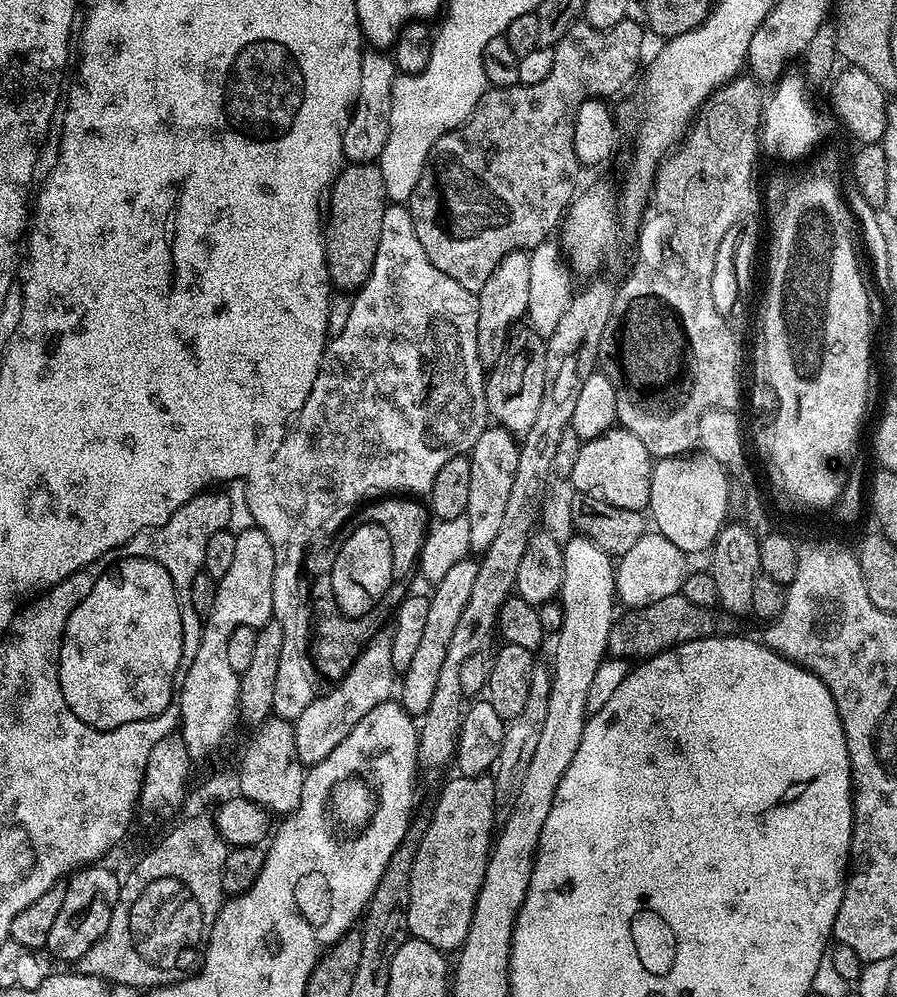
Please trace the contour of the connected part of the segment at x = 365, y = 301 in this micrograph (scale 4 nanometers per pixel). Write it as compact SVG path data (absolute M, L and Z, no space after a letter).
M389 203L386 214L382 214L382 238L378 238L378 254L374 258L374 266L370 278L351 297L350 319L346 321L346 327L342 334L331 337L325 349L324 357L320 363L318 374L314 378L314 386L310 390L310 398L302 406L302 410L292 421L288 432L284 435L282 446L258 466L258 470L251 472L246 477L248 489L244 492L244 500L248 503L248 512L252 515L251 523L264 531L266 538L270 538L270 546L274 546L274 586L273 586L273 612L272 619L282 626L282 654L278 657L278 679L274 682L274 706L275 715L284 720L295 721L314 702L318 695L316 680L318 673L312 664L309 652L309 636L312 632L313 609L308 608L308 584L304 581L304 555L308 547L319 538L323 532L339 533L340 529L351 519L369 498L379 497L381 494L420 494L416 492L431 493L434 486L434 478L450 458L471 453L474 442L482 438L482 434L490 426L488 407L486 406L486 394L484 393L484 382L486 369L478 358L478 302L477 293L466 290L466 286L458 286L454 278L442 274L430 258L426 258L426 250L422 242L418 242L418 230L414 230L414 218L407 207L402 204Z

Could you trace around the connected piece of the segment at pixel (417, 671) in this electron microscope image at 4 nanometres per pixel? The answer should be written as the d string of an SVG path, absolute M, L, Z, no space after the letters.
M465 558L455 562L446 576L434 584L428 596L430 610L426 617L426 626L422 633L414 658L410 658L410 666L402 674L398 684L398 700L413 717L423 717L430 706L430 698L434 698L434 690L438 690L438 670L442 670L442 661L446 658L446 650L450 647L450 637L454 635L460 621L462 609L470 598L470 589L474 587L474 577L478 575L478 563L475 559Z

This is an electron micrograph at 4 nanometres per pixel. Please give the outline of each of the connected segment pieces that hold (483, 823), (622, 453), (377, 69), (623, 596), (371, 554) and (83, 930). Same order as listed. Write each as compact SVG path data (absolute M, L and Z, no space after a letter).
M491 775L462 776L454 778L440 792L436 809L428 820L428 828L414 858L410 874L410 902L408 903L408 931L415 939L430 942L430 946L445 954L455 953L466 942L466 930L470 930L470 918L474 914L474 902L486 874L488 853L492 850L494 829L498 824L496 791Z
M614 426L608 432L604 432L598 438L586 440L581 443L578 450L578 458L574 461L574 470L570 477L570 483L576 487L577 493L594 498L602 498L610 502L610 506L622 506L622 510L638 510L644 512L650 502L650 484L654 457L648 453L646 446L630 430Z
M368 50L362 58L362 82L358 82L358 98L343 127L342 150L349 164L370 164L379 161L390 134L390 98L398 69L387 51Z
M649 530L631 550L619 557L615 565L616 595L625 609L644 608L650 602L658 602L658 598L670 598L677 595L684 579L690 573L689 557L678 546L670 542L657 530Z
M361 524L349 537L342 540L341 548L335 549L330 561L332 567L331 599L350 617L365 616L374 610L376 603L383 598L393 584L391 570L391 546L389 535L378 524Z
M85 866L73 872L66 883L66 899L62 902L62 910L58 910L58 918L54 918L47 946L47 951L60 960L81 960L86 950L98 943L110 926L110 914L114 914L122 880L110 869L100 867L104 866Z

